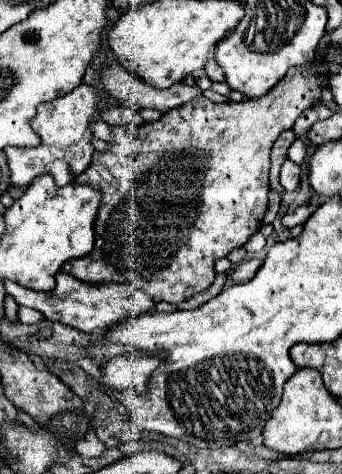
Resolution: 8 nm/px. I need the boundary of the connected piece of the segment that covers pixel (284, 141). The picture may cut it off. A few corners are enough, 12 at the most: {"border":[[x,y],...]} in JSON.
{"border":[[285,131],[271,151],[270,186],[280,195],[280,169],[287,149],[295,141],[293,131]]}

